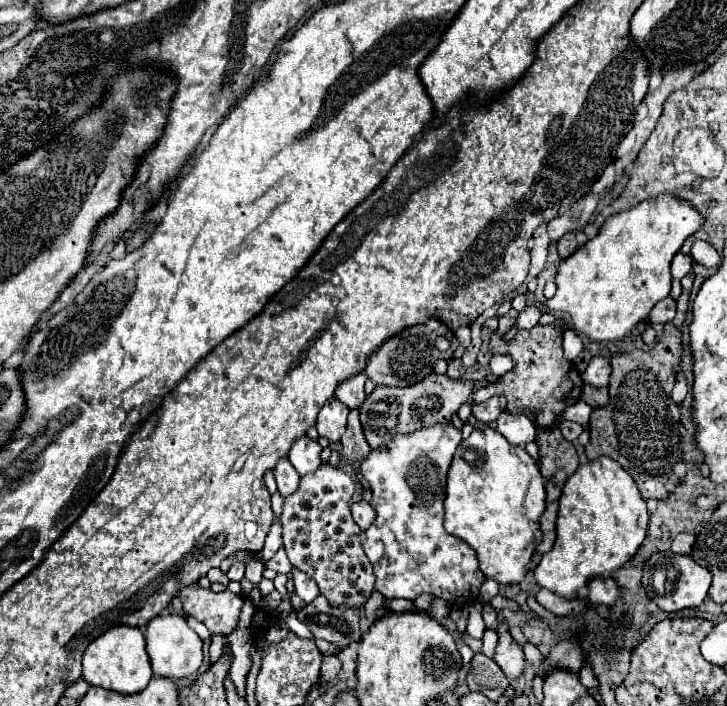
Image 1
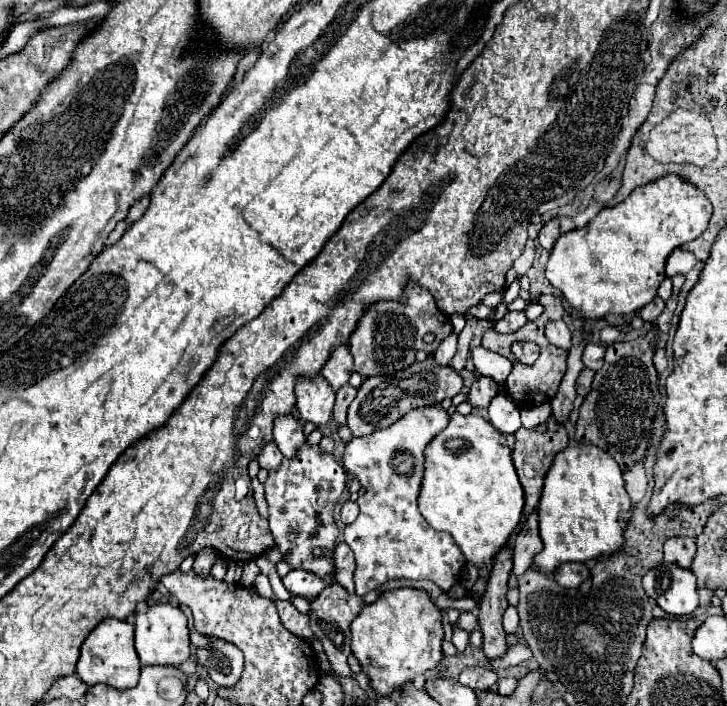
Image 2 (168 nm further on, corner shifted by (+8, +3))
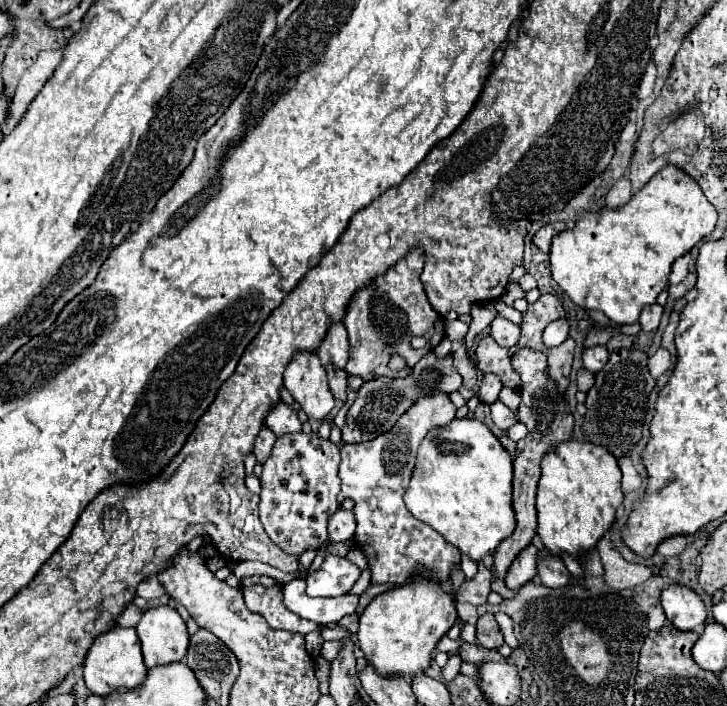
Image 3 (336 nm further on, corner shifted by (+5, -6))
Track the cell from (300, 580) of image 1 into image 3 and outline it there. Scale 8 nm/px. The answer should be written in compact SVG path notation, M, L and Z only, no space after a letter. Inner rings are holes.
M326 556L324 564L306 576L308 596L318 598L336 598L352 590L354 582L360 578L362 570L352 564L348 558Z

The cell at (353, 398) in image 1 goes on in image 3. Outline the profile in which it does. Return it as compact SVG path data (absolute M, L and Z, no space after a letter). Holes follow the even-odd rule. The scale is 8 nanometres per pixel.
M342 322L332 324L330 334L326 334L324 338L326 340L322 340L316 350L322 364L332 362L334 366L344 368L346 360L348 360L348 334L346 334L346 328L342 326Z

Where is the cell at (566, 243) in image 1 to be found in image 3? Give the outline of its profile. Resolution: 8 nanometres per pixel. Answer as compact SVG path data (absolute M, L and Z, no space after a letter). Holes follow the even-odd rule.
M546 224L546 226L542 226L536 234L534 234L534 238L532 238L532 242L542 250L542 252L550 252L550 240L552 240L552 236L556 234L556 230L552 228L552 224Z

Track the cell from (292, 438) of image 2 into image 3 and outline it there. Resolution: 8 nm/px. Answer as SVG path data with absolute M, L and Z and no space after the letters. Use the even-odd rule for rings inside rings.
M282 400L278 404L274 404L274 408L270 408L264 422L270 422L266 426L272 432L274 432L274 426L276 426L276 432L274 432L276 436L282 436L282 432L298 432L298 430L302 430L302 422L300 422L296 410L290 404L282 402ZM272 422L276 422L276 424L272 424Z

